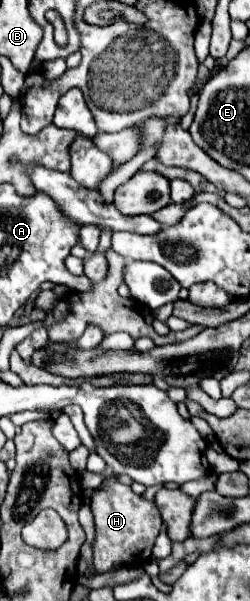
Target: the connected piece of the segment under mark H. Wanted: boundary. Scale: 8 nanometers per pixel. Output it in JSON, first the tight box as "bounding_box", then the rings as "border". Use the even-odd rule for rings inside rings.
{"bounding_box":[92,478,160,574],"border":[[[106,478],[106,486],[92,496],[92,514],[96,522],[94,534],[94,568],[98,574],[112,570],[114,566],[142,566],[152,556],[152,546],[160,534],[160,512],[154,502],[134,494],[130,486]]]}

